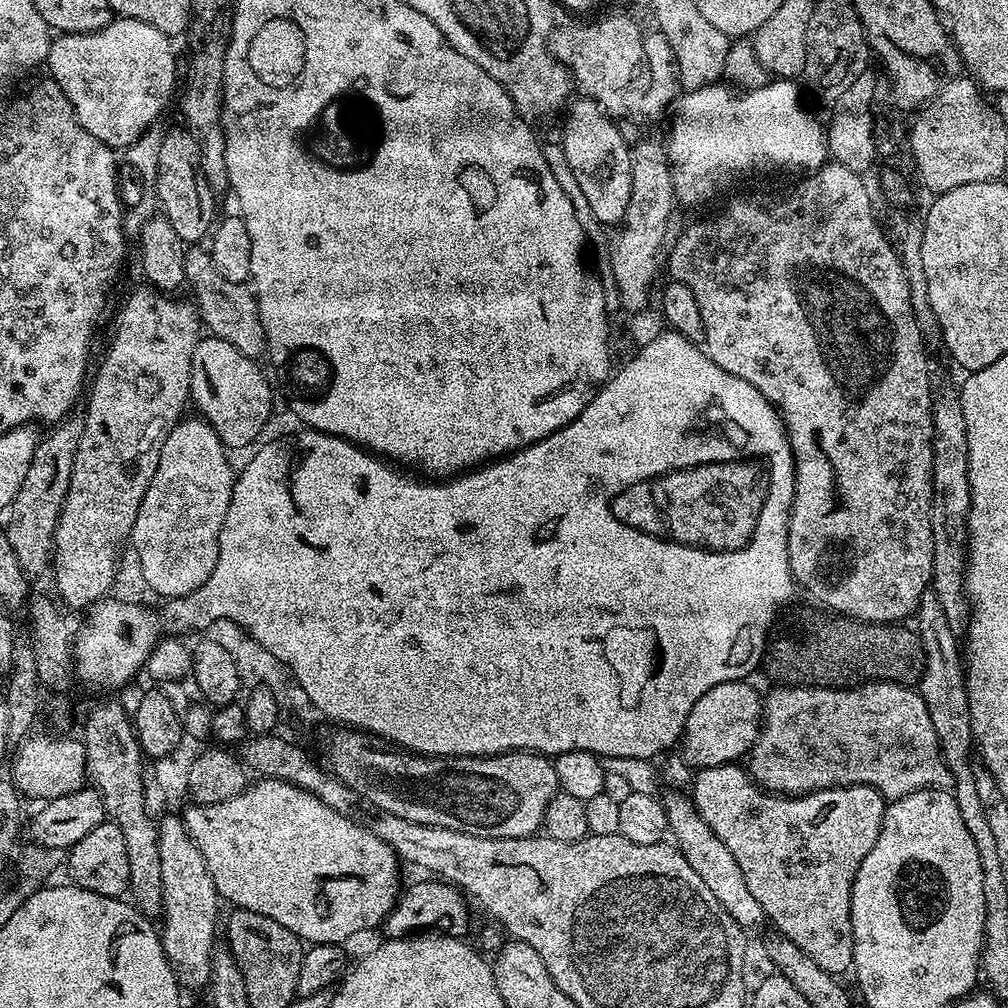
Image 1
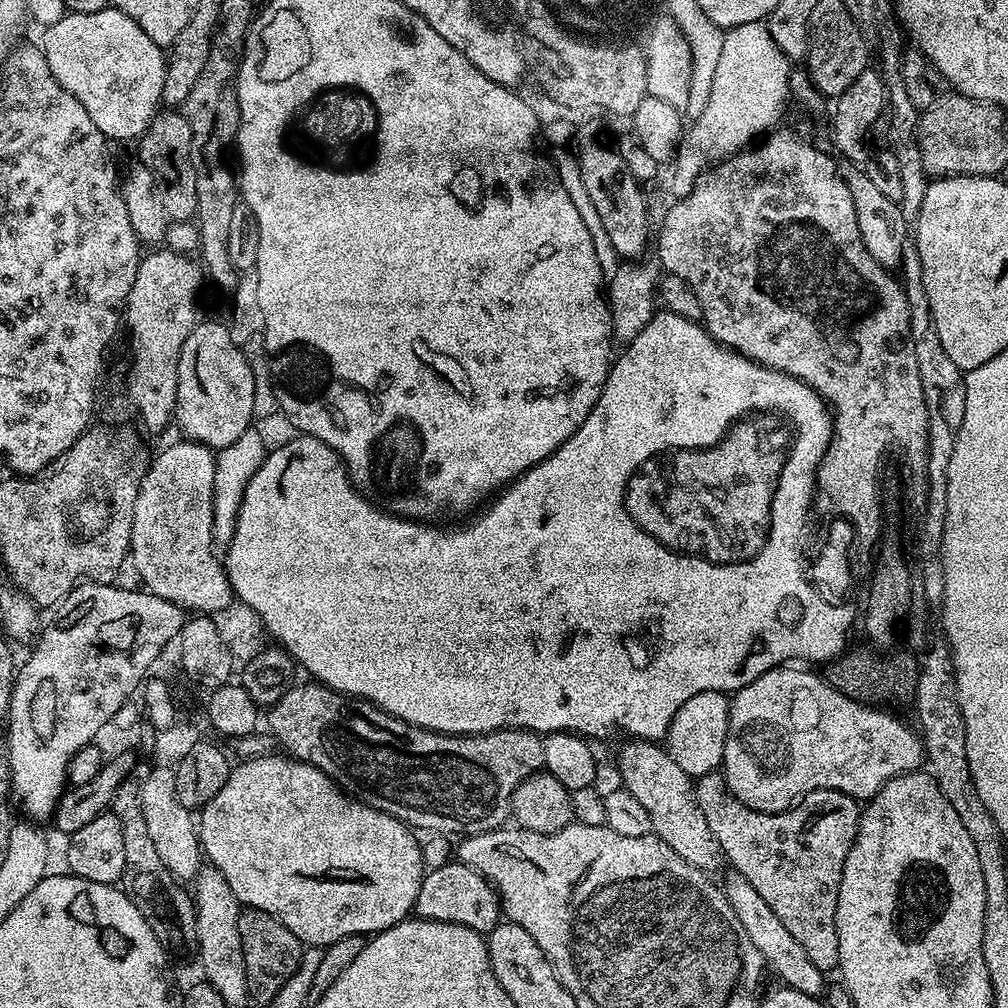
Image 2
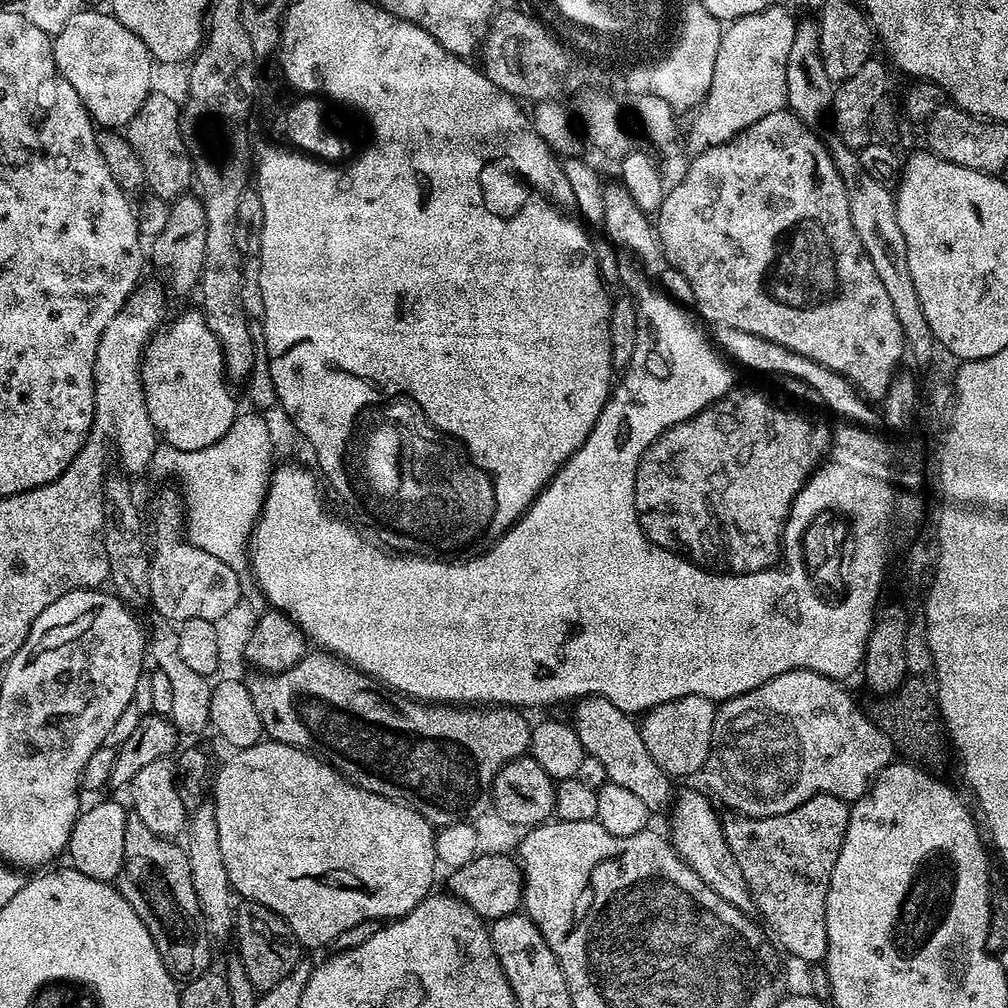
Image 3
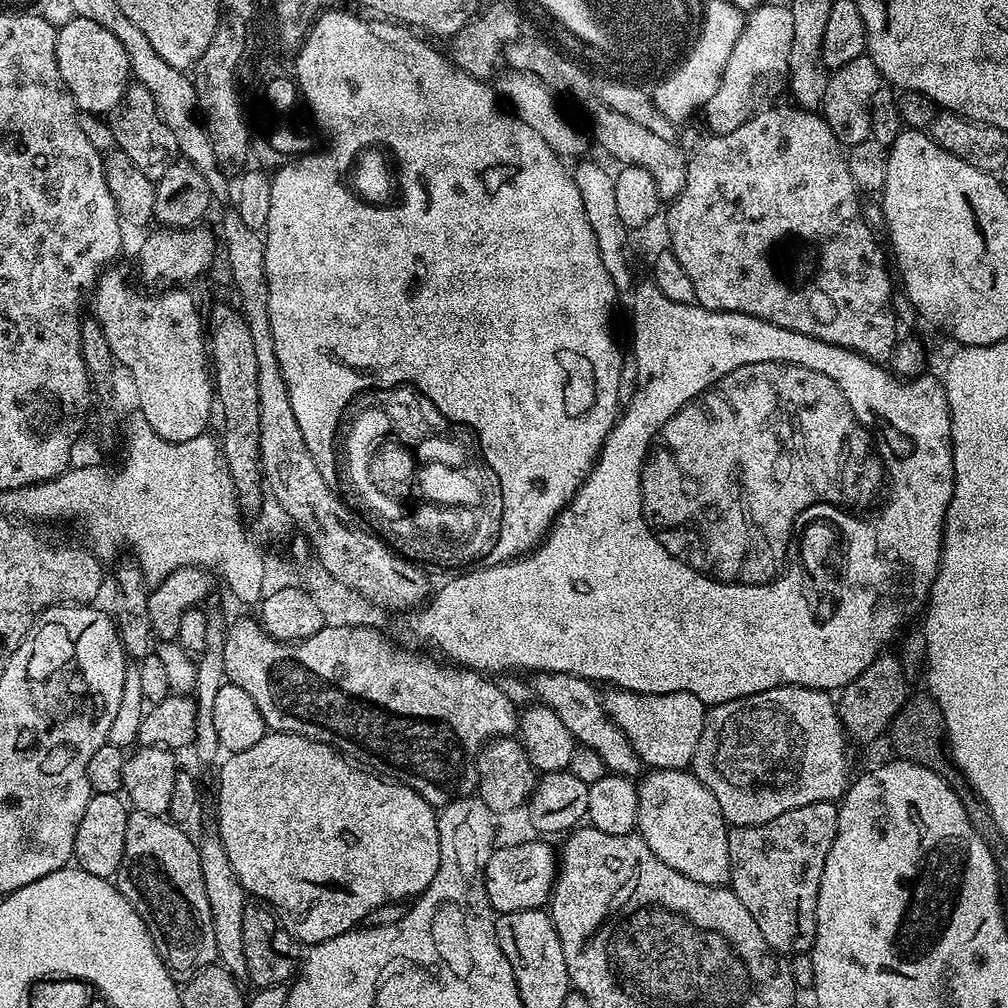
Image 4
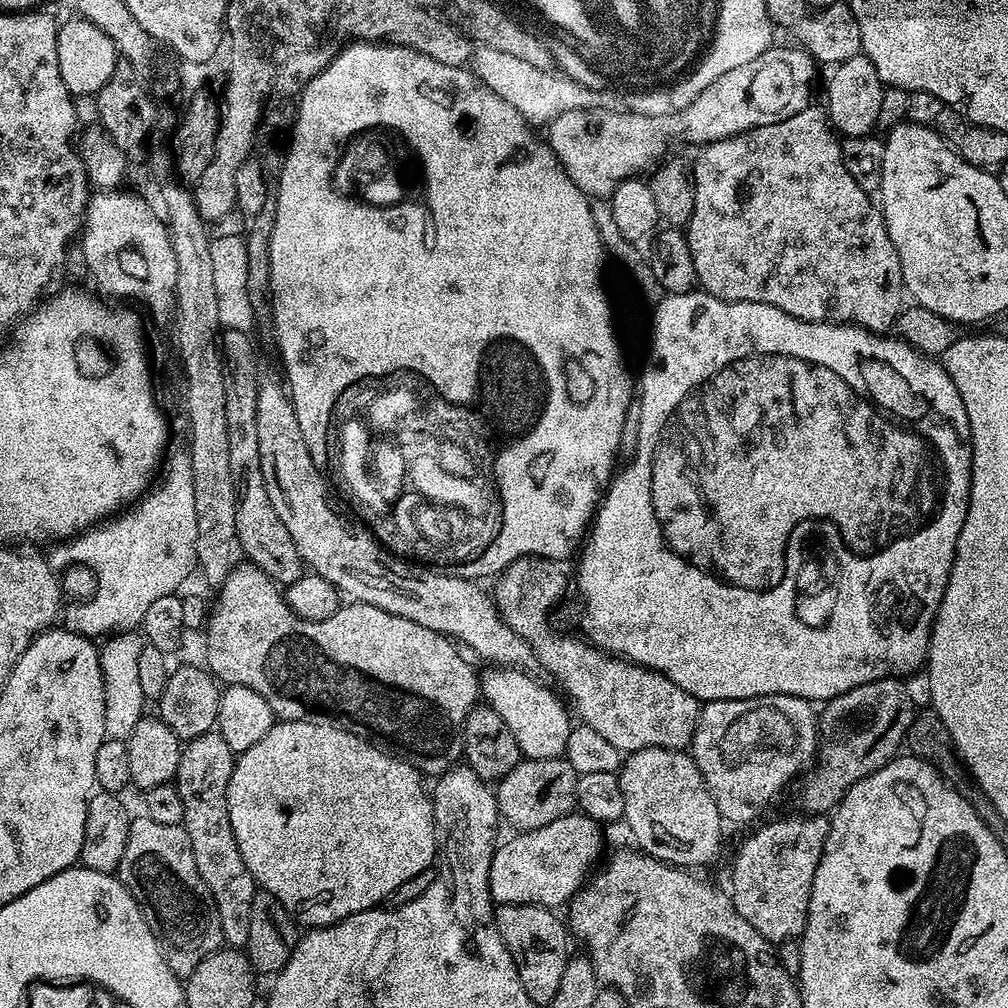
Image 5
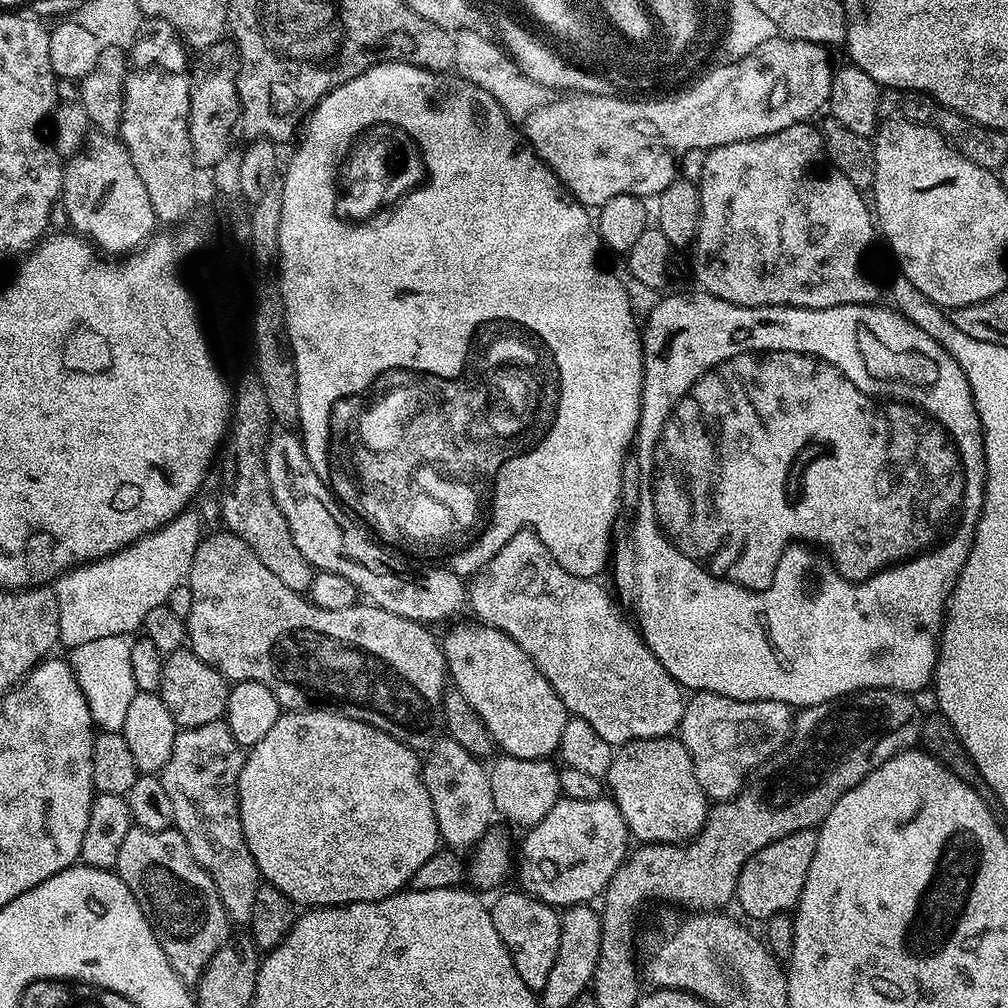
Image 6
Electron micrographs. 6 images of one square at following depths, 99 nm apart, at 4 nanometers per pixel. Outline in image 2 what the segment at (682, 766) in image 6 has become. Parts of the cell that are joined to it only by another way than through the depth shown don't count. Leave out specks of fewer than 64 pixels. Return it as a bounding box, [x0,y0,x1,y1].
[722,871,825,997]

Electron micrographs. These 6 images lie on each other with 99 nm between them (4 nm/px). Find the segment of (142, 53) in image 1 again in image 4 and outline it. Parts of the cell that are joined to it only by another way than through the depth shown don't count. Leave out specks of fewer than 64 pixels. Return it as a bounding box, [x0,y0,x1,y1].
[56,16,130,114]

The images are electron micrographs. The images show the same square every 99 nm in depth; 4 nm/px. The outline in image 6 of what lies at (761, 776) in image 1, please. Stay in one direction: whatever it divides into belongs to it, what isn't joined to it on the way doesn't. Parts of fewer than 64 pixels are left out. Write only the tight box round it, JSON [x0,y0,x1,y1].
[678,692,793,801]

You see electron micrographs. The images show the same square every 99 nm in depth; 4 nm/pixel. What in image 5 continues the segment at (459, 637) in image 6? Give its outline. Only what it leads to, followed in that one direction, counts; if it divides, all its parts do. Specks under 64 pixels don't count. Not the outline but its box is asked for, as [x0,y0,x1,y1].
[480,666,574,760]

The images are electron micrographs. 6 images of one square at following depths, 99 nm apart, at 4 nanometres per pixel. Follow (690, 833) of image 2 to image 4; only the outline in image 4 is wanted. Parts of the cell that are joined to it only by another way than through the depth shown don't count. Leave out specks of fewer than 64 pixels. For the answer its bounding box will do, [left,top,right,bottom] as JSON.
[531,672,642,778]

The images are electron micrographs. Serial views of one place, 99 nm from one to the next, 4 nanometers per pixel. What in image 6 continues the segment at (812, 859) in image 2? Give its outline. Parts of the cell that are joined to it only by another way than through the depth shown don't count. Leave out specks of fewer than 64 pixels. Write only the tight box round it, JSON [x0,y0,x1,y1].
[735,828,816,922]

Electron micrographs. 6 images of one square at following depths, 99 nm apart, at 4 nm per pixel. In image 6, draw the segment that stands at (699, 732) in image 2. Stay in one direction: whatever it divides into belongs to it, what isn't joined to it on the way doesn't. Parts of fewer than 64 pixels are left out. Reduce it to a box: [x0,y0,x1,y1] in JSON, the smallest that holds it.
[467,528,686,746]

